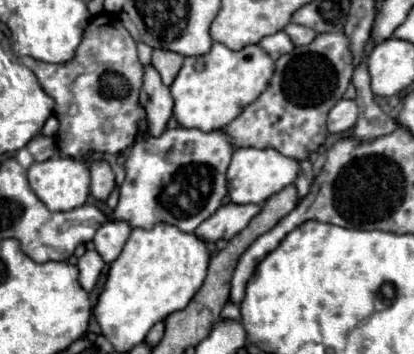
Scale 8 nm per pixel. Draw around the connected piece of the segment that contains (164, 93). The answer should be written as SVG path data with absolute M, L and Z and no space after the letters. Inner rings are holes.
M153 66L145 68L145 76L143 76L143 88L149 96L145 112L147 112L147 124L149 124L149 134L151 136L159 136L165 128L167 122L173 114L173 98L169 88L161 82L157 70Z

